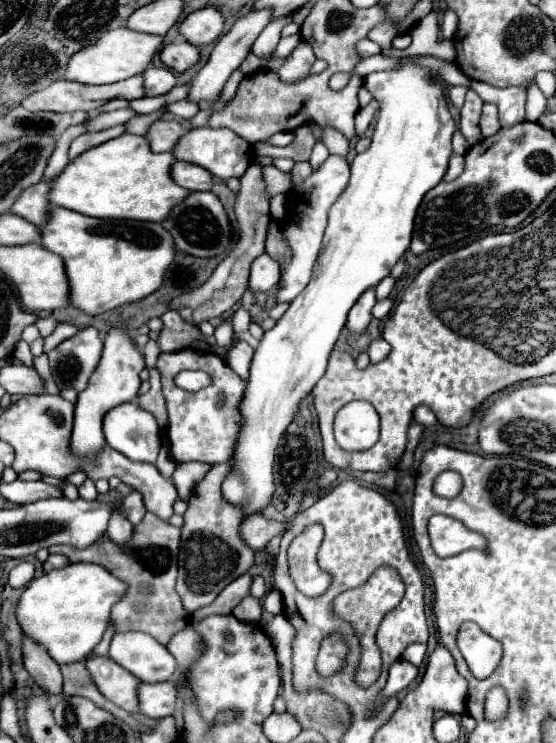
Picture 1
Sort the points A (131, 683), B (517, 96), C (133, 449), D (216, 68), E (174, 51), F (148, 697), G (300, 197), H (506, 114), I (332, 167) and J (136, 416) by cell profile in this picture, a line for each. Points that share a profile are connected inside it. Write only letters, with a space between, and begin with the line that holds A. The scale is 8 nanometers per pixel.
A
B H
C J
D
E
F
G I

